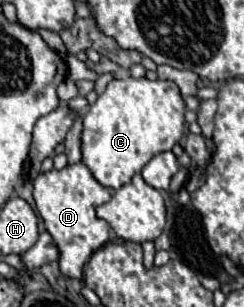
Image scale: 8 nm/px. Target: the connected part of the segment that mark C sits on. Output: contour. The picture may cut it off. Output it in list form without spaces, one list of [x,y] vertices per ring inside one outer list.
[[[129,77],[127,81],[113,79],[83,115],[81,161],[103,187],[115,191],[127,185],[153,155],[171,151],[173,145],[179,143],[185,125],[183,113],[183,97],[171,81],[149,81],[147,77]]]

